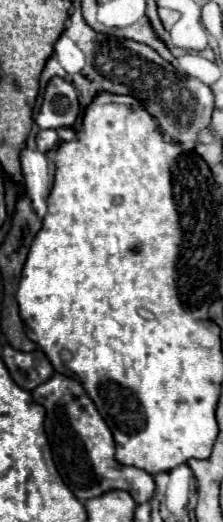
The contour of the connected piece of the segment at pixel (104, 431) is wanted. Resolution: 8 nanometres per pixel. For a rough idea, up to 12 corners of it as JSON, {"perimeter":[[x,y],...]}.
{"perimeter":[[54,374],[32,392],[64,484],[82,502],[154,494],[148,472],[114,458],[84,388]]}

